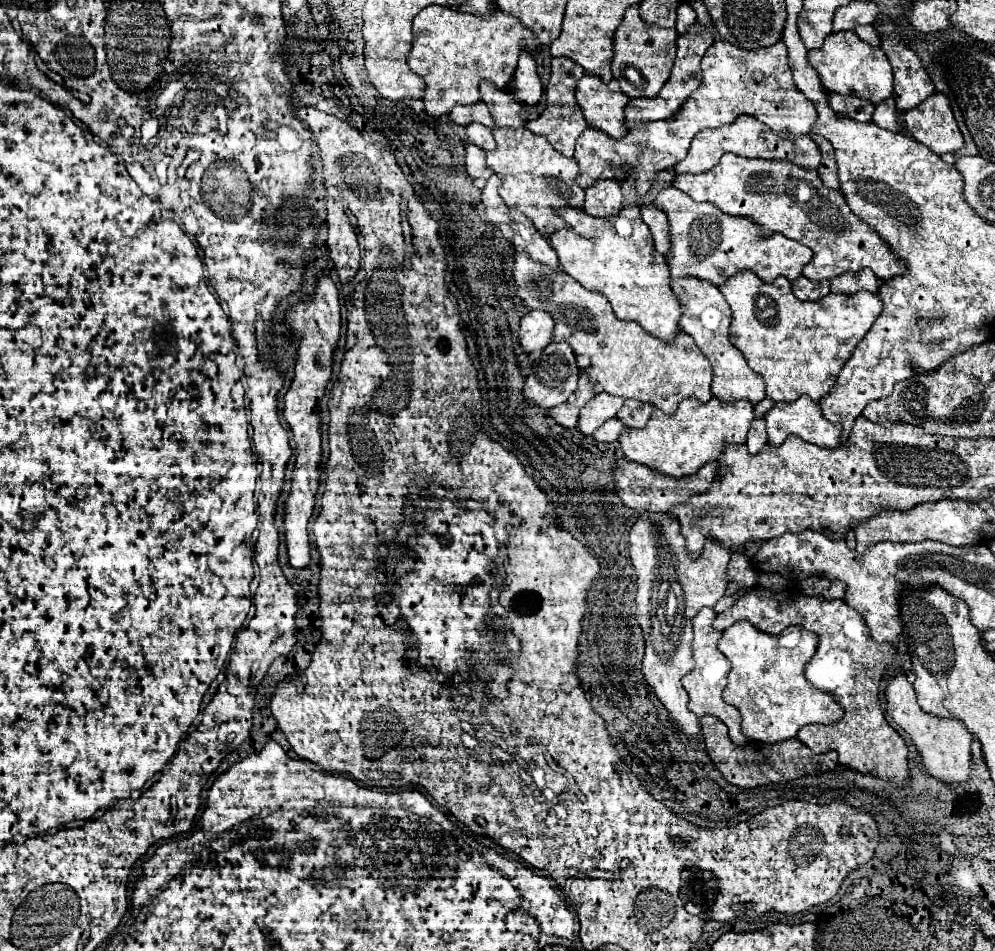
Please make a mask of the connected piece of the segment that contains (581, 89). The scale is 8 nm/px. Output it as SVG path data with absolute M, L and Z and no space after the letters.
M584 74L576 86L576 100L584 112L588 126L622 138L624 132L624 106L628 104L626 94L616 86L616 80L604 82L600 76Z

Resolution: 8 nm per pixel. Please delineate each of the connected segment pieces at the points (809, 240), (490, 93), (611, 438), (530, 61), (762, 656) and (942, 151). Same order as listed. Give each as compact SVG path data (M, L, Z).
M724 154L720 162L702 174L676 176L674 186L696 202L712 202L726 214L752 216L764 234L780 232L812 248L814 258L804 266L804 276L812 280L832 280L848 270L870 268L880 280L902 274L902 266L872 228L858 220L848 208L840 190L822 186L816 170L800 168L786 160L750 160Z
M482 80L480 96L496 122L494 138L498 146L494 152L486 154L486 162L494 170L494 174L502 180L500 196L504 198L506 206L524 212L534 222L536 230L544 236L560 228L566 228L566 222L558 212L564 208L582 210L584 206L584 190L576 182L578 162L574 158L560 156L560 152L554 150L548 138L526 130L524 122L518 118L522 104L514 100L510 92L496 88L490 80Z
M612 418L612 420L604 422L594 434L598 434L598 442L616 442L626 432L628 432L628 426L624 426L620 420Z
M528 50L520 52L518 68L514 72L516 98L526 104L538 104L542 98L542 82L536 74L536 62Z
M746 620L724 630L718 650L730 660L732 670L722 696L728 704L738 708L742 730L748 740L782 742L794 738L806 724L832 724L842 718L842 706L834 702L830 694L810 686L804 678L804 664L814 656L818 640L820 638L814 632L796 626L790 626L780 634L766 634Z
M932 94L920 106L906 112L906 128L914 140L938 156L954 154L964 146L962 132L952 114L946 94Z

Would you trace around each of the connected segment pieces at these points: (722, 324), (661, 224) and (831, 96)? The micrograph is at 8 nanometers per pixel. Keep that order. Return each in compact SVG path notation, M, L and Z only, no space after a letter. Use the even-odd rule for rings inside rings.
M684 276L672 282L672 290L680 298L684 312L680 318L680 328L690 334L696 342L696 346L704 352L704 356L710 360L712 370L714 370L714 380L712 380L712 396L720 402L738 402L738 400L748 400L752 406L756 406L766 394L764 394L764 382L760 374L756 374L744 360L742 352L730 342L728 330L730 330L730 306L720 294L720 290L702 278L696 276Z
M648 204L648 206L642 206L640 208L640 214L642 214L642 220L648 224L652 236L654 236L654 244L656 244L656 250L662 252L662 254L670 254L670 238L668 238L668 218L666 214Z
M824 90L828 96L828 104L834 112L846 116L846 118L856 118L858 122L870 122L872 114L874 114L874 104L858 98L854 94L838 94L838 92L828 92Z

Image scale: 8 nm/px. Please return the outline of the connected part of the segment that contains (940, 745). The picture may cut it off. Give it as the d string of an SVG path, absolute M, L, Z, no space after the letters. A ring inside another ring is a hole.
M896 670L896 674L886 684L886 712L890 718L910 734L914 744L920 750L922 762L928 770L928 774L944 780L944 782L964 782L970 778L970 742L972 734L968 732L966 724L960 718L942 718L936 714L926 714L920 704L916 702L916 694L912 684L908 682L906 674L902 670Z

